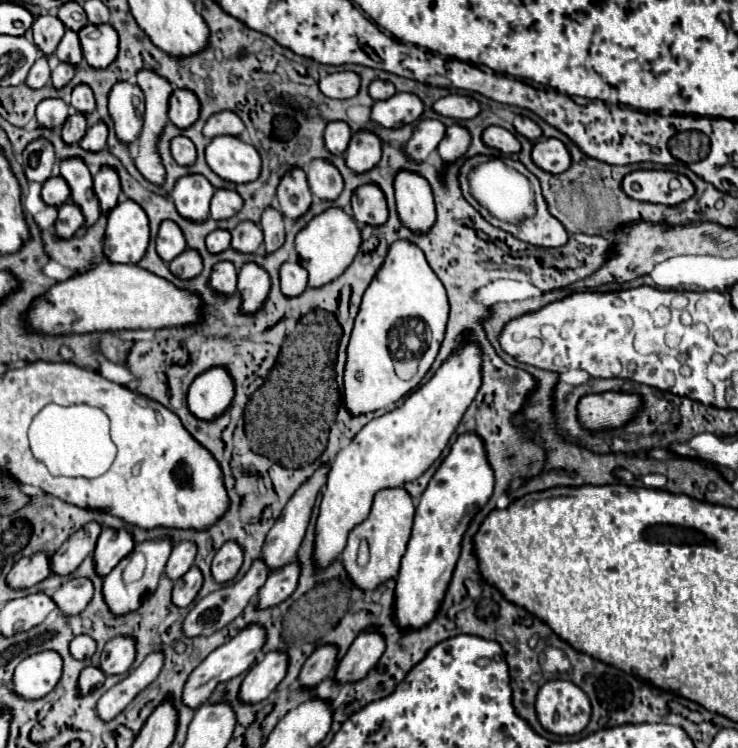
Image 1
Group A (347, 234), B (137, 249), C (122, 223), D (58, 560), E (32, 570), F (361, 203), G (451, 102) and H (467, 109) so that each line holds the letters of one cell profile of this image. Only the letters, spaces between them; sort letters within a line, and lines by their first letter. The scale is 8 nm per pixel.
A
B C
D
E
F
G H

